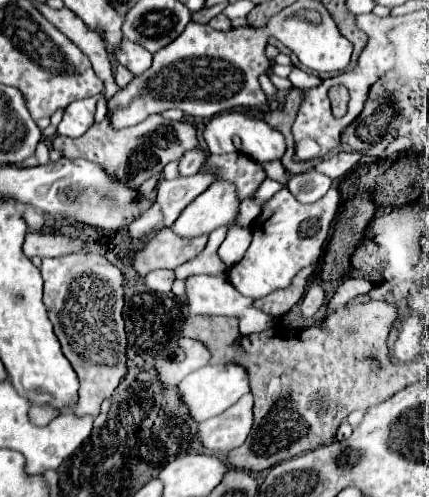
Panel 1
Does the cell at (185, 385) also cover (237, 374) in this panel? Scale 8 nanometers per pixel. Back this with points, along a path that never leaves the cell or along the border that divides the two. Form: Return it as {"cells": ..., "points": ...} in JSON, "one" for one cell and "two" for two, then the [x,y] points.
{"cells":"one","points":[[212,384]]}

